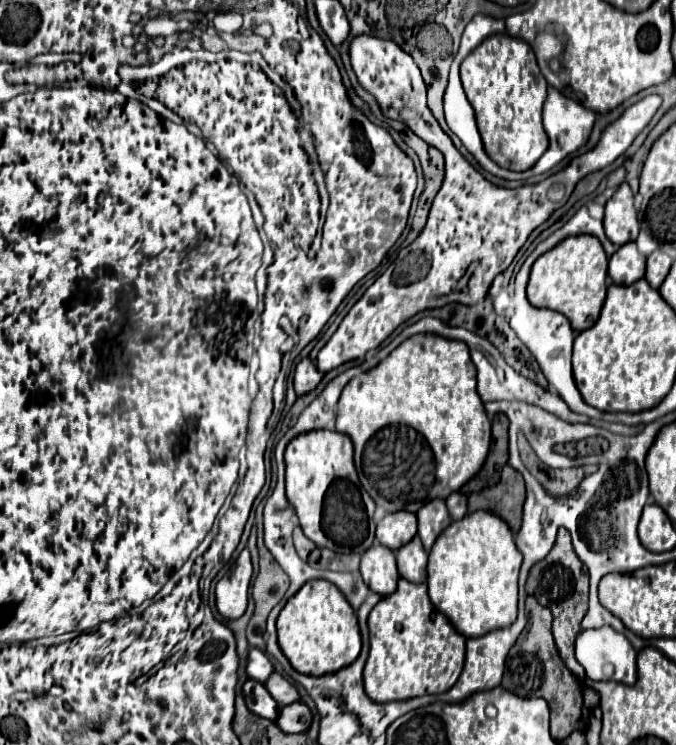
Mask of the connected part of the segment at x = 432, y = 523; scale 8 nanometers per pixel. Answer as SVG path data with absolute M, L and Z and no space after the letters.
M431 500L417 512L417 534L423 542L423 548L429 552L437 536L451 524L447 518L447 508L443 500Z

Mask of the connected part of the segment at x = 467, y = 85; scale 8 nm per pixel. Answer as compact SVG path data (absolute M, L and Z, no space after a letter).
M493 34L483 40L461 64L461 82L469 104L475 110L485 152L501 168L513 172L529 170L547 150L547 134L541 124L541 108L547 96L547 82L527 42L507 34Z

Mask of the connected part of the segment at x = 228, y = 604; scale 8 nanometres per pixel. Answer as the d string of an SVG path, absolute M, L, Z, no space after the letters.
M245 548L245 550L241 550L241 554L235 560L227 578L219 580L215 586L215 606L223 618L237 620L239 616L243 616L243 612L247 608L251 576L253 576L251 556L249 556L249 550Z

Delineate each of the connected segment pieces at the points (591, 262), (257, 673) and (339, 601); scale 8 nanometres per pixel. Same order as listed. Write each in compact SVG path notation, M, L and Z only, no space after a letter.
M579 234L563 240L559 246L535 260L527 284L527 298L535 308L561 312L575 332L583 332L597 322L607 286L607 256L601 242L587 234Z
M249 648L245 672L247 672L251 678L255 678L255 680L265 682L265 680L269 678L269 674L273 672L273 666L271 666L269 658L265 656L265 652L261 652L259 648Z
M311 580L303 584L303 588L291 596L277 618L277 640L279 648L291 662L291 666L307 676L325 676L333 674L345 666L349 666L361 652L361 634L357 626L357 616L349 602L339 594L337 586L331 586L327 580Z

